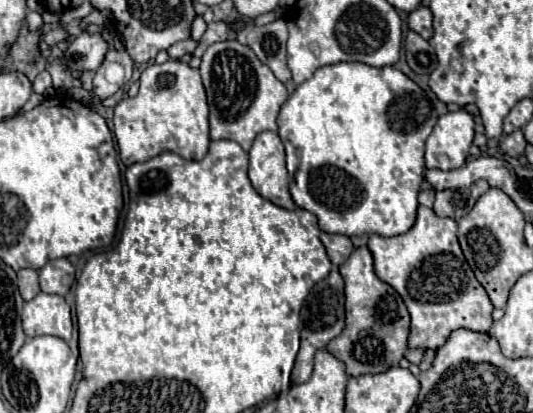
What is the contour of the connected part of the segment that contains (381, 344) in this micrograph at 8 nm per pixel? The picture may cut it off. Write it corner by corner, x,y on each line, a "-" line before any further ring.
366,246
356,248
338,270
346,282
346,328
328,344
328,352
346,364
348,376
380,374
398,366
408,350
410,314
406,304
392,286
374,274
372,254

